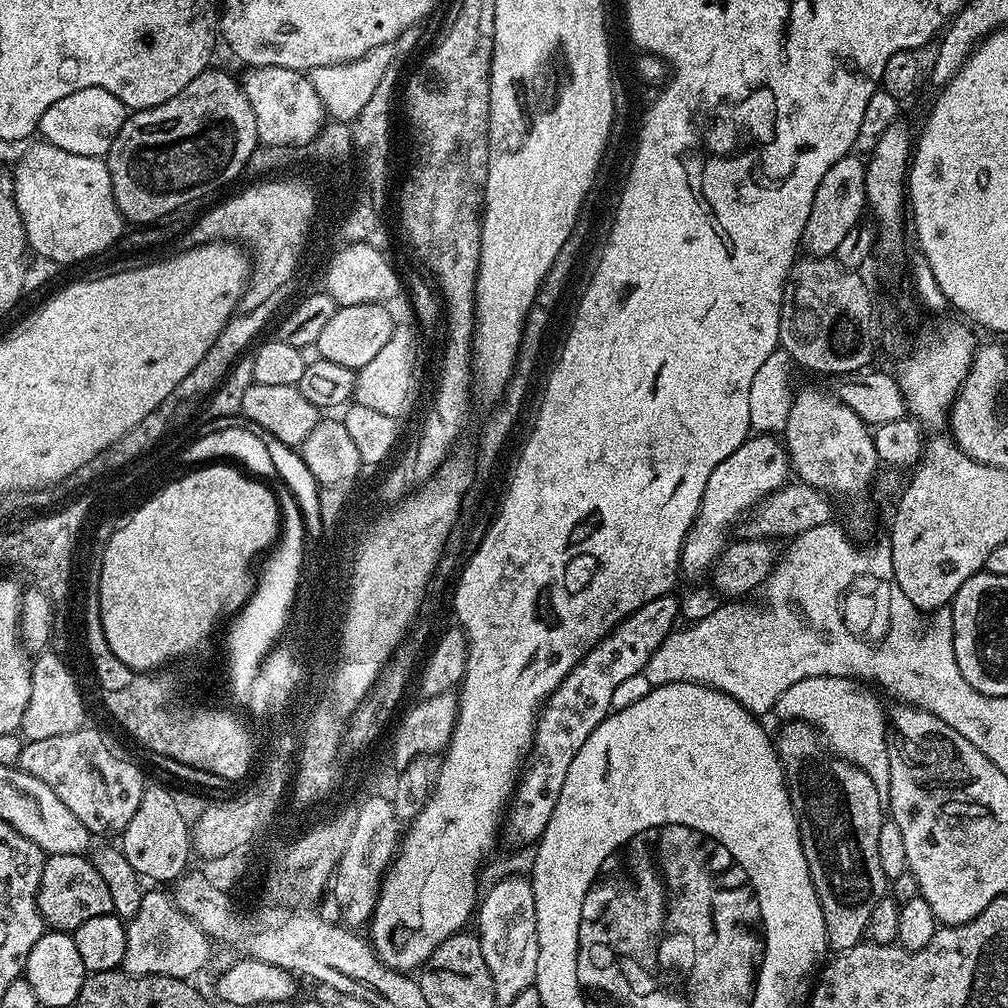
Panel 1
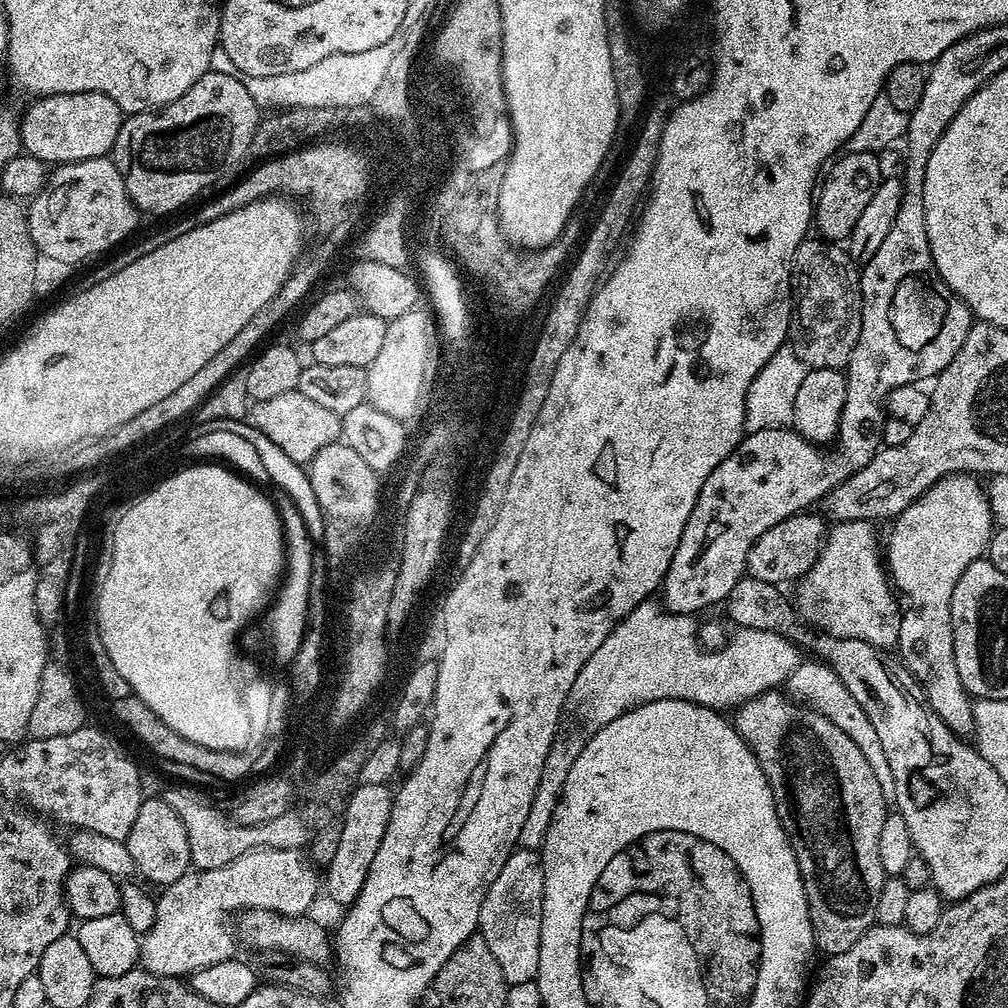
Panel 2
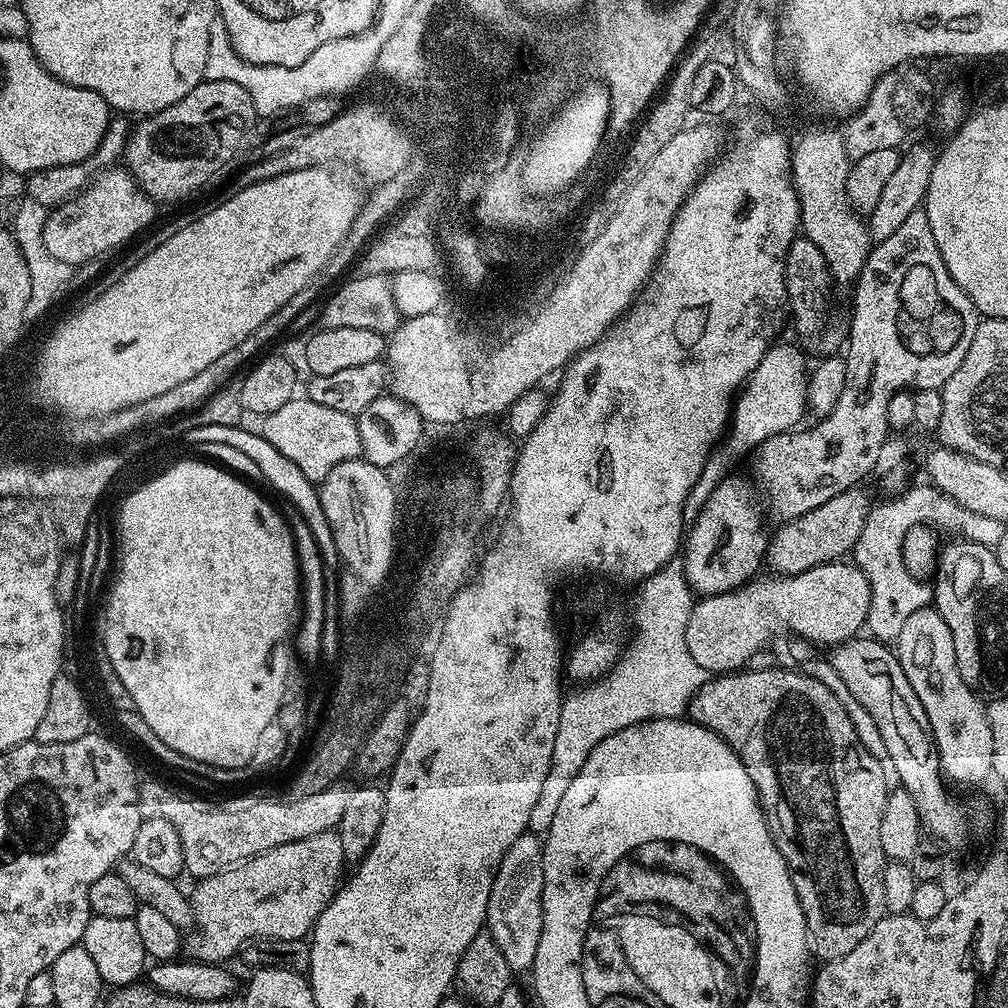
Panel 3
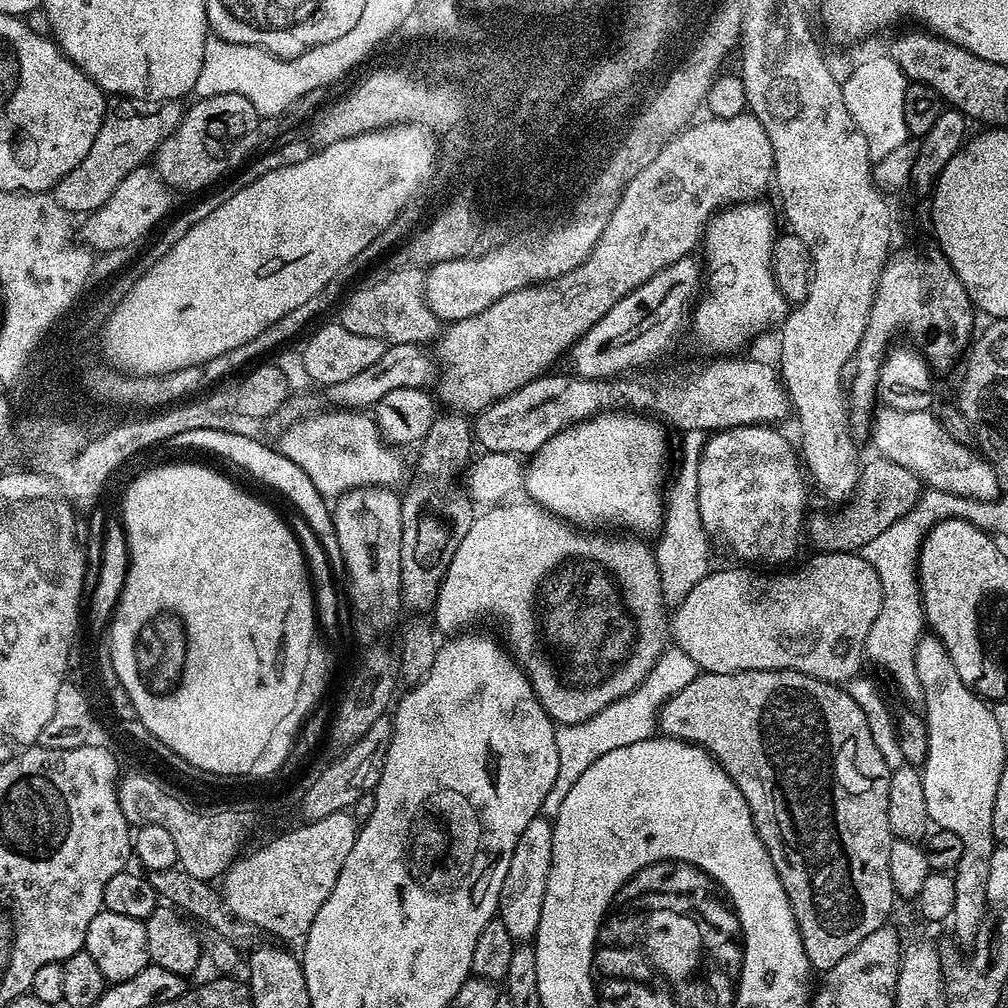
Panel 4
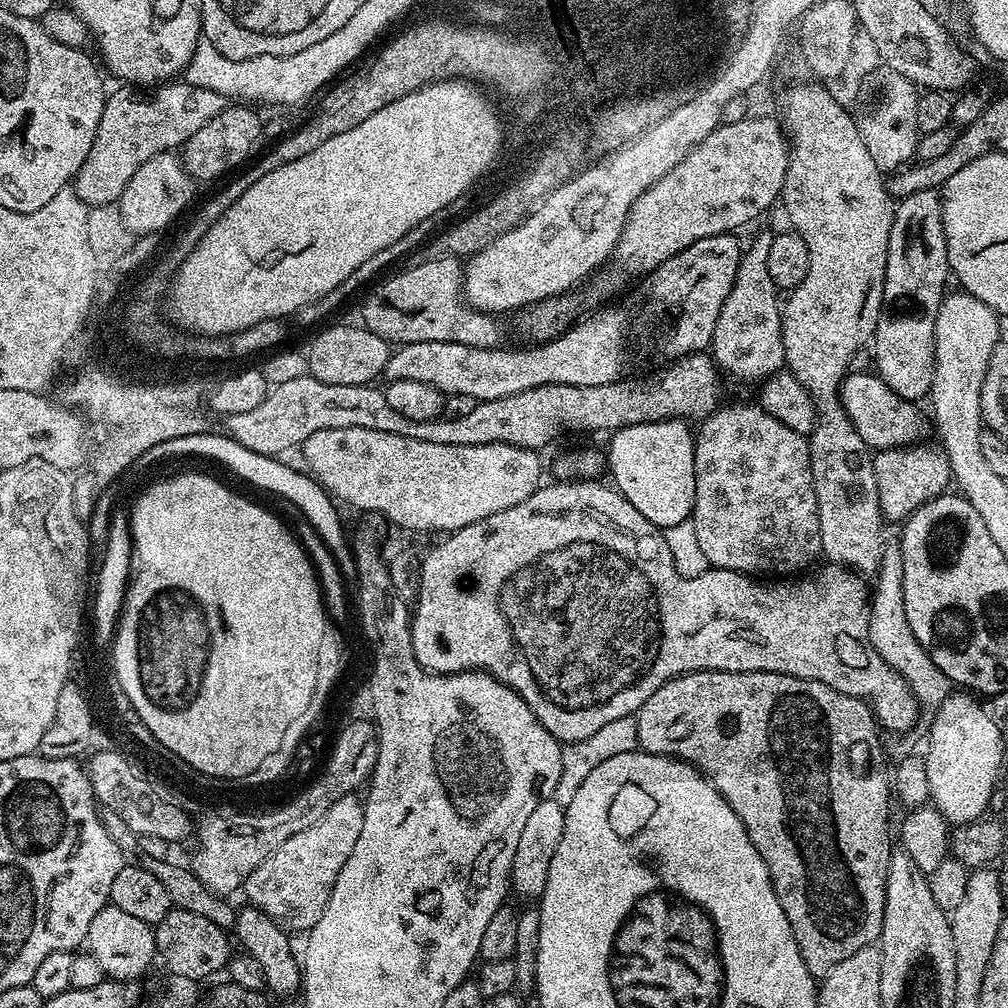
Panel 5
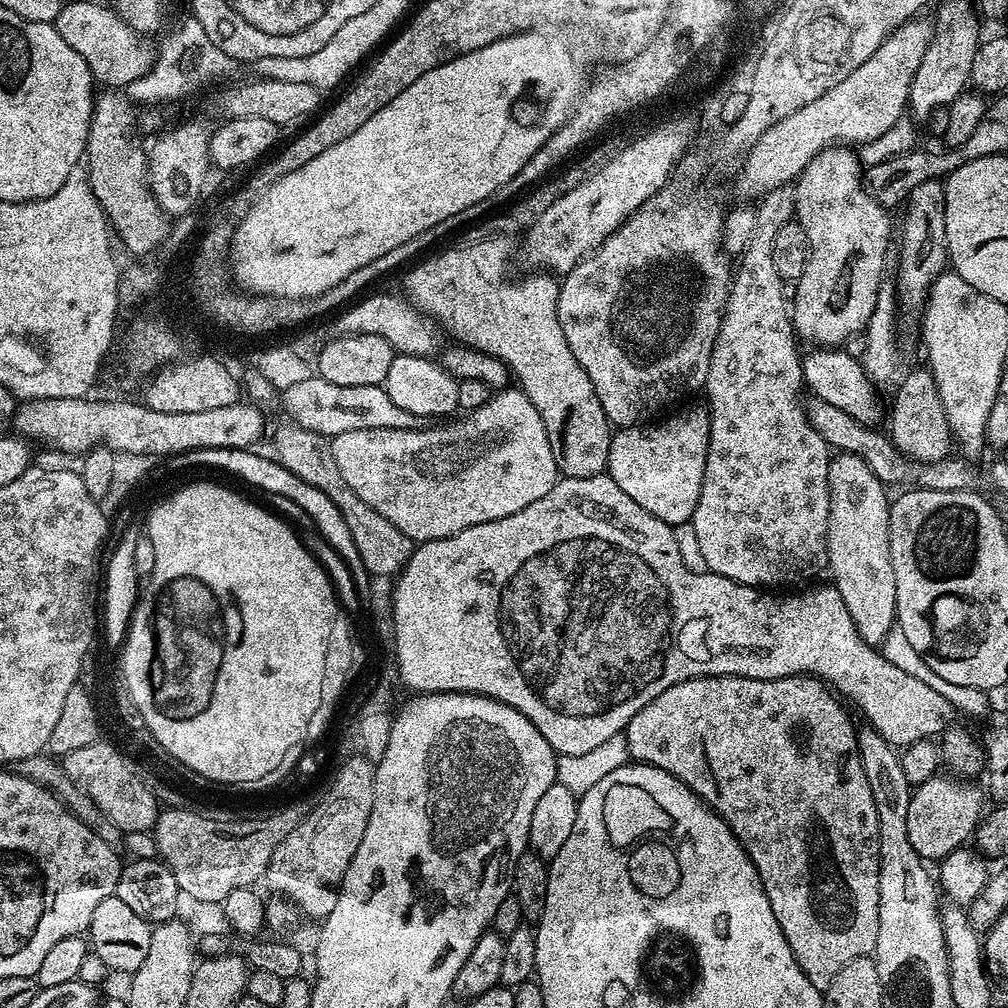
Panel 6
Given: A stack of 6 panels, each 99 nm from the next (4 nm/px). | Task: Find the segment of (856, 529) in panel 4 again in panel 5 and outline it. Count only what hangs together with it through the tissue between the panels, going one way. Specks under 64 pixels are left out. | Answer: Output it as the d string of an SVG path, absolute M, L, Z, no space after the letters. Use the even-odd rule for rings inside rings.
M917 442L909 444L907 448L885 448L877 451L872 457L874 474L878 482L878 494L880 495L880 513L884 515L885 521L903 522L914 514L926 502L930 502L935 496L943 496L949 491L953 483L952 471L948 456L939 447L931 448L928 442Z

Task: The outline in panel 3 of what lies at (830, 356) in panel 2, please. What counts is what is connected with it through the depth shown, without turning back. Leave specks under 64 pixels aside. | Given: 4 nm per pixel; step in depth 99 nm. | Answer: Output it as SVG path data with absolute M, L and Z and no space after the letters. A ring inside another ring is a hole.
M797 238L792 241L788 248L788 254L784 257L784 281L788 291L788 307L790 309L791 323L796 323L796 332L800 335L800 340L804 343L804 348L808 352L813 352L816 358L823 358L839 353L846 340L846 332L843 327L836 325L836 320L832 317L832 312L828 309L828 284L830 285L830 273L828 263L822 258L822 250L814 246L807 238Z

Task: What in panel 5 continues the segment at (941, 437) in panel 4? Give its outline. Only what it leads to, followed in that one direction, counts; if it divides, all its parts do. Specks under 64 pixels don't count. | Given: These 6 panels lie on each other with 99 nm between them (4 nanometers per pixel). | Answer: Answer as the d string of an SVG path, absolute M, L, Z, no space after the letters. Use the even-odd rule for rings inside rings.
M849 371L840 386L840 404L846 410L858 438L868 444L869 449L907 448L925 439L924 416L911 400L899 397L877 374Z

